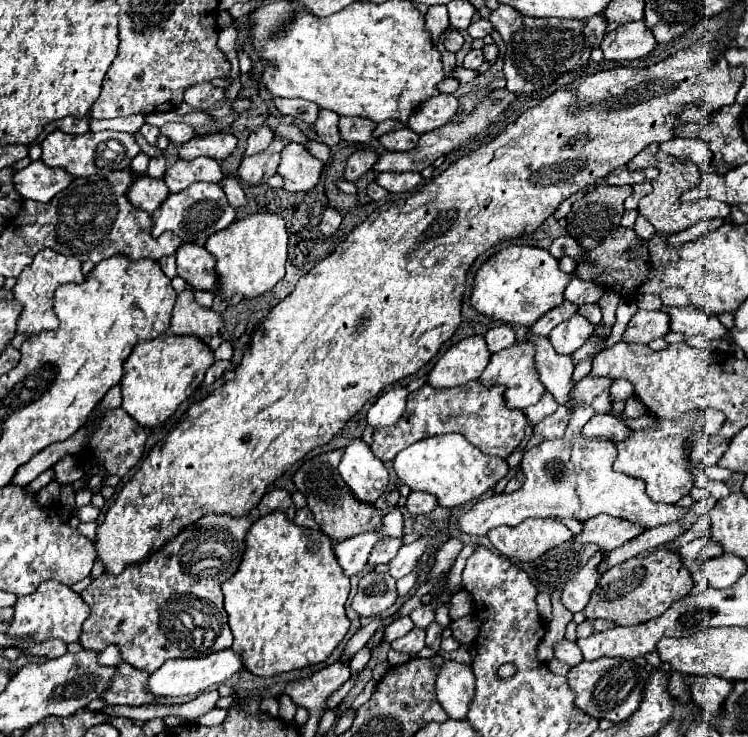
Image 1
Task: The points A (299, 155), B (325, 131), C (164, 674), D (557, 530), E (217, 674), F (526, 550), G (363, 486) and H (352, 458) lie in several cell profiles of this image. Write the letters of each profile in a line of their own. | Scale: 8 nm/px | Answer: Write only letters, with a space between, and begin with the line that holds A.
A
B
C E
D F
G H

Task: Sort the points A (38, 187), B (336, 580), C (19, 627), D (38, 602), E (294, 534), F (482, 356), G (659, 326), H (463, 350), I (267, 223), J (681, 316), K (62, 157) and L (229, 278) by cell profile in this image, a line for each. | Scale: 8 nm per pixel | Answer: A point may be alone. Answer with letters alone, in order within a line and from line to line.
A
B E
C D
F H
G
I L
J
K

